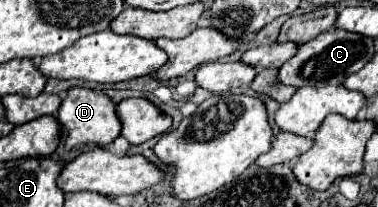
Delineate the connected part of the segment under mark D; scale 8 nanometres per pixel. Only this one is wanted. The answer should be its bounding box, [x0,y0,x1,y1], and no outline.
[57,87,119,149]

